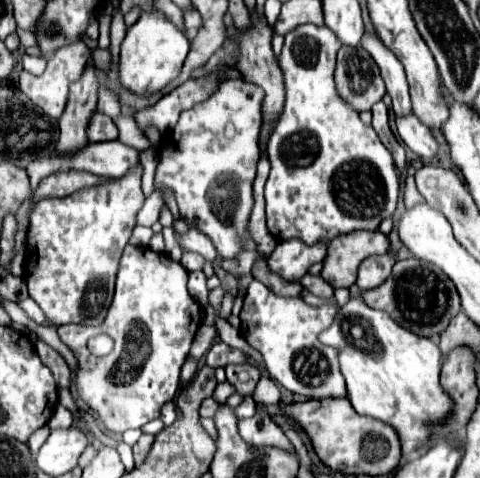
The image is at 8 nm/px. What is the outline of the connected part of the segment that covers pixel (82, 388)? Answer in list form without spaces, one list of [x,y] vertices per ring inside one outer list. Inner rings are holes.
[[[128,245],[120,259],[120,269],[116,277],[114,299],[108,309],[106,321],[100,327],[88,325],[62,325],[58,329],[60,339],[72,349],[78,359],[78,369],[74,371],[74,387],[78,397],[84,401],[90,413],[94,413],[102,425],[122,435],[128,429],[140,429],[148,421],[160,415],[160,407],[174,399],[180,389],[180,369],[188,357],[194,333],[202,323],[202,307],[186,289],[188,271],[172,261],[166,253],[156,253],[150,247],[134,247]],[[98,333],[108,333],[114,339],[114,351],[106,357],[94,357],[88,353],[86,341]]]

